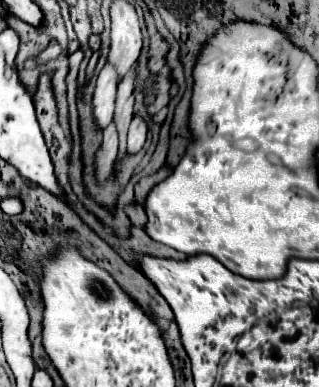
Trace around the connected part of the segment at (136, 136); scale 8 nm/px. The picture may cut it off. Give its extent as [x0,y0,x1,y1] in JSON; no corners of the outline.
[128,114,148,152]

